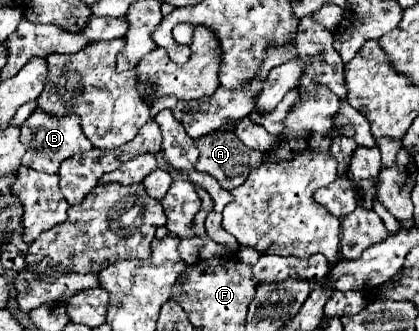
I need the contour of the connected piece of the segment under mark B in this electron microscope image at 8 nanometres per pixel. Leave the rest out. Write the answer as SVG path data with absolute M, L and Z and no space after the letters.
M36 108L20 126L20 142L26 146L26 154L22 158L22 166L34 168L46 174L58 174L60 162L92 148L92 142L82 134L82 126L76 114L66 114L66 118L52 118L52 114L44 114L42 108Z

